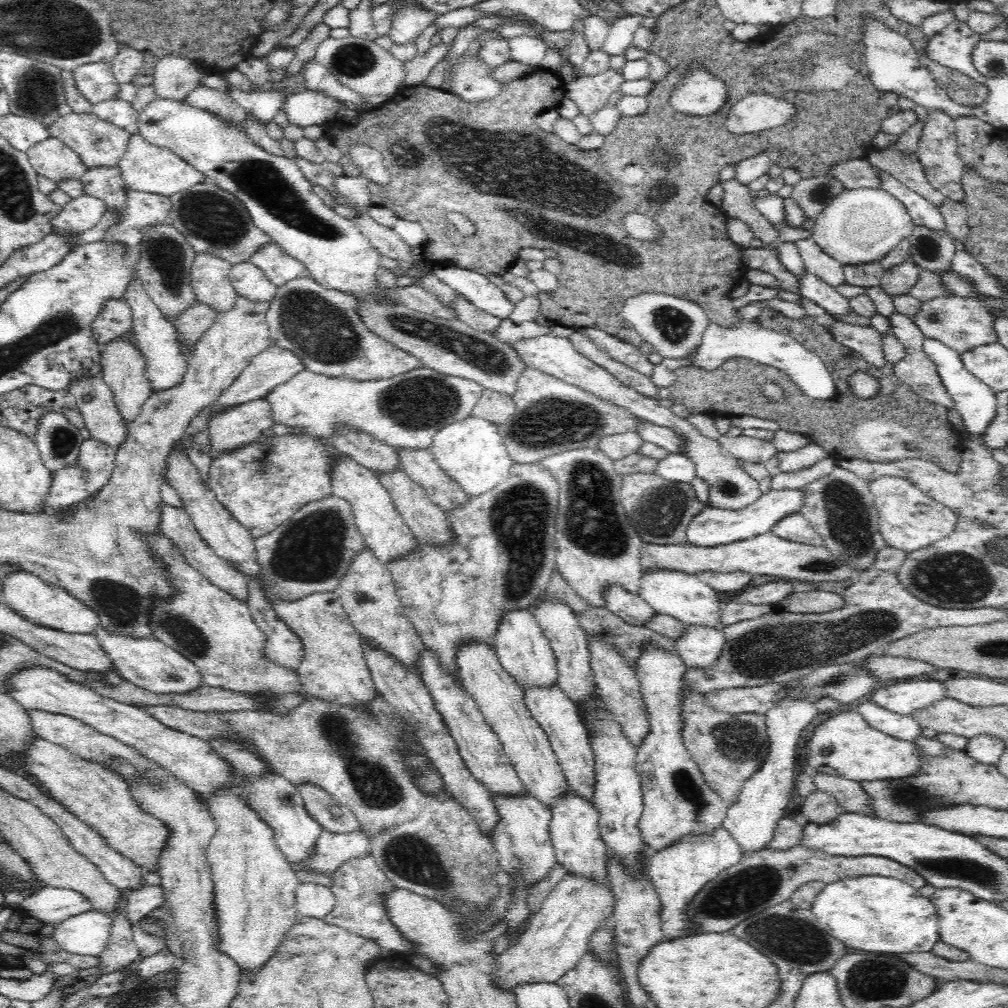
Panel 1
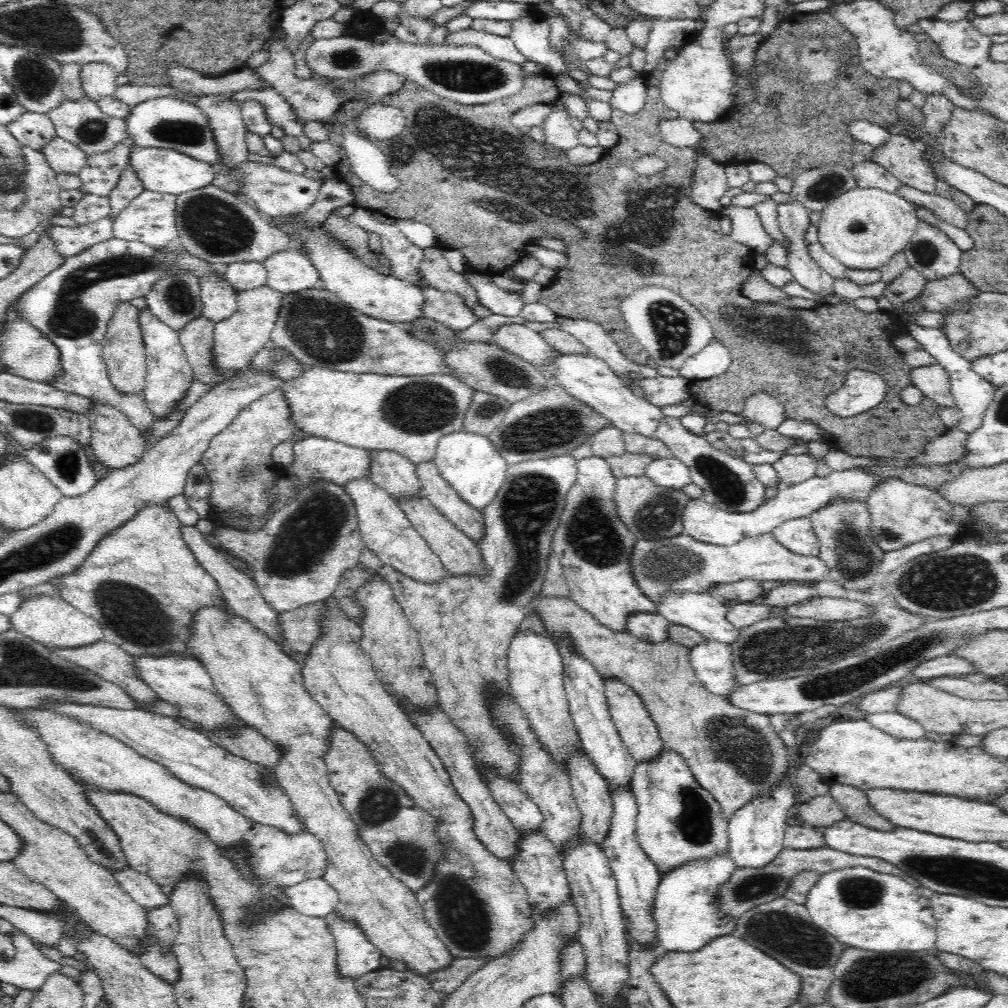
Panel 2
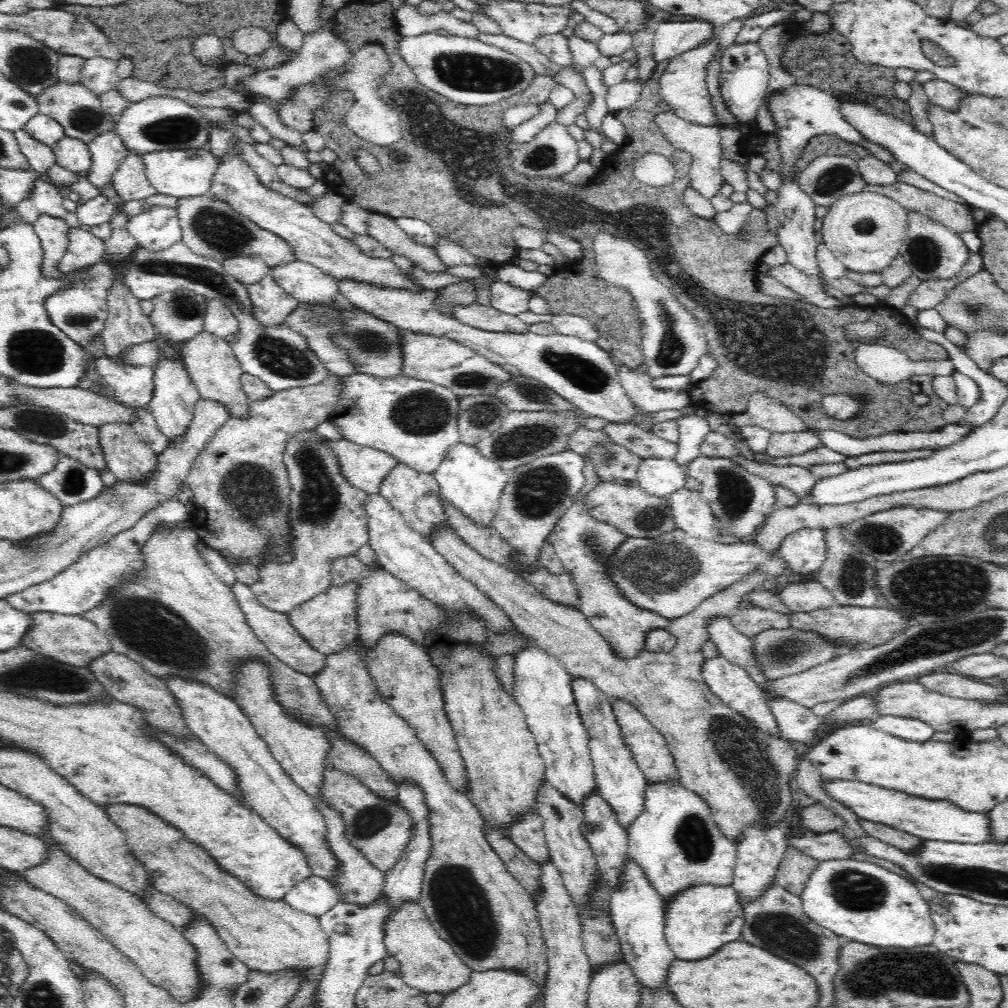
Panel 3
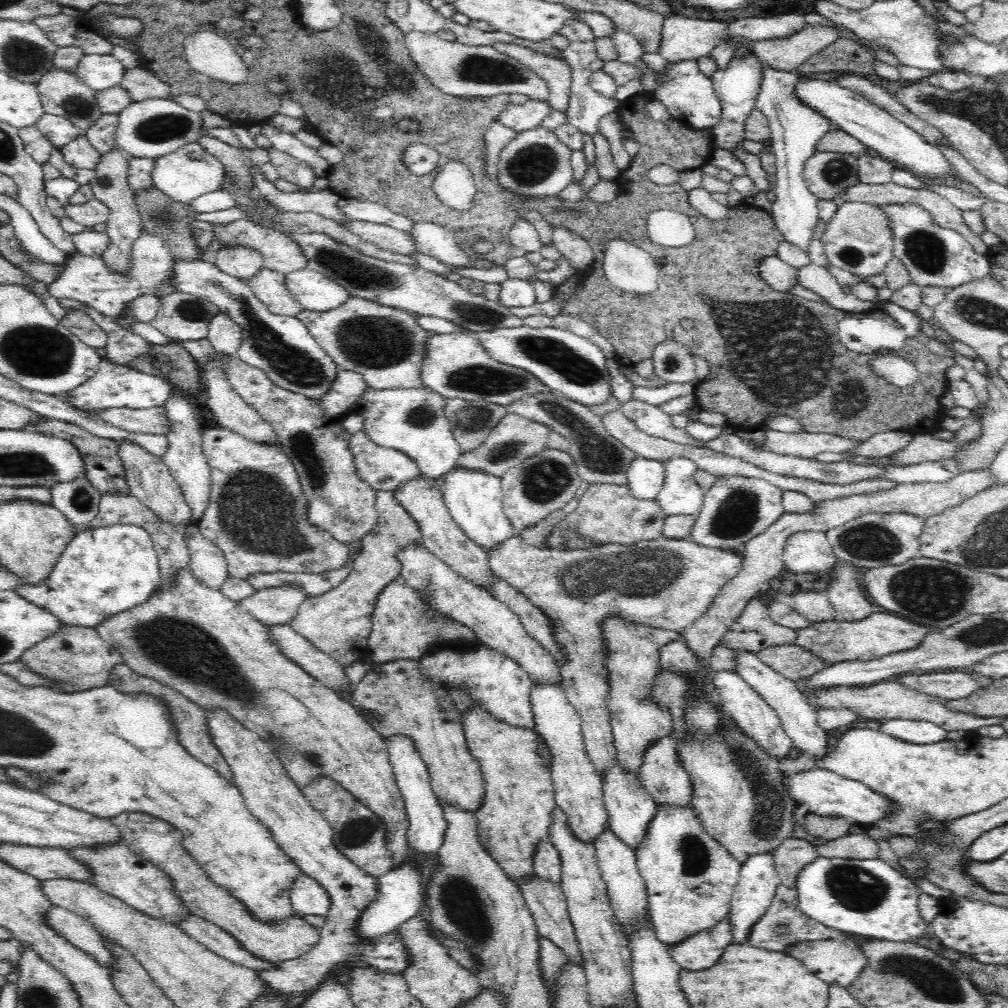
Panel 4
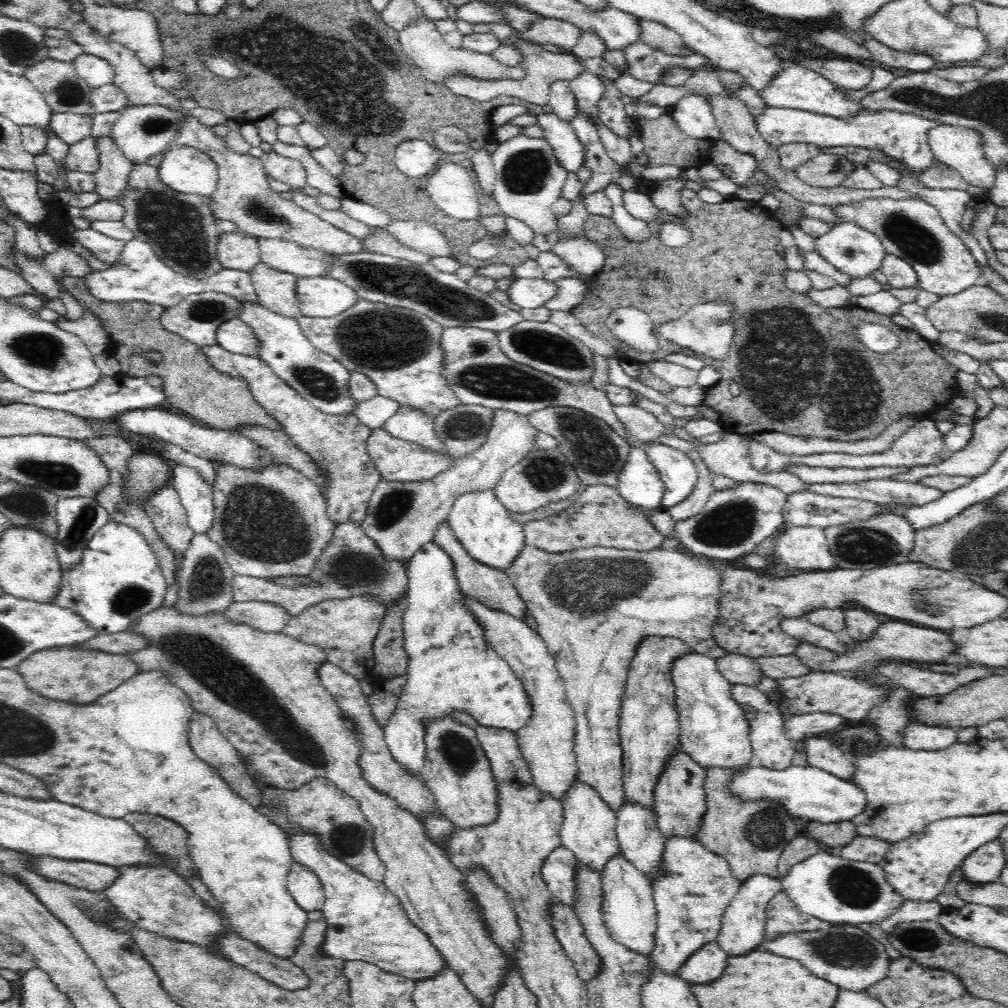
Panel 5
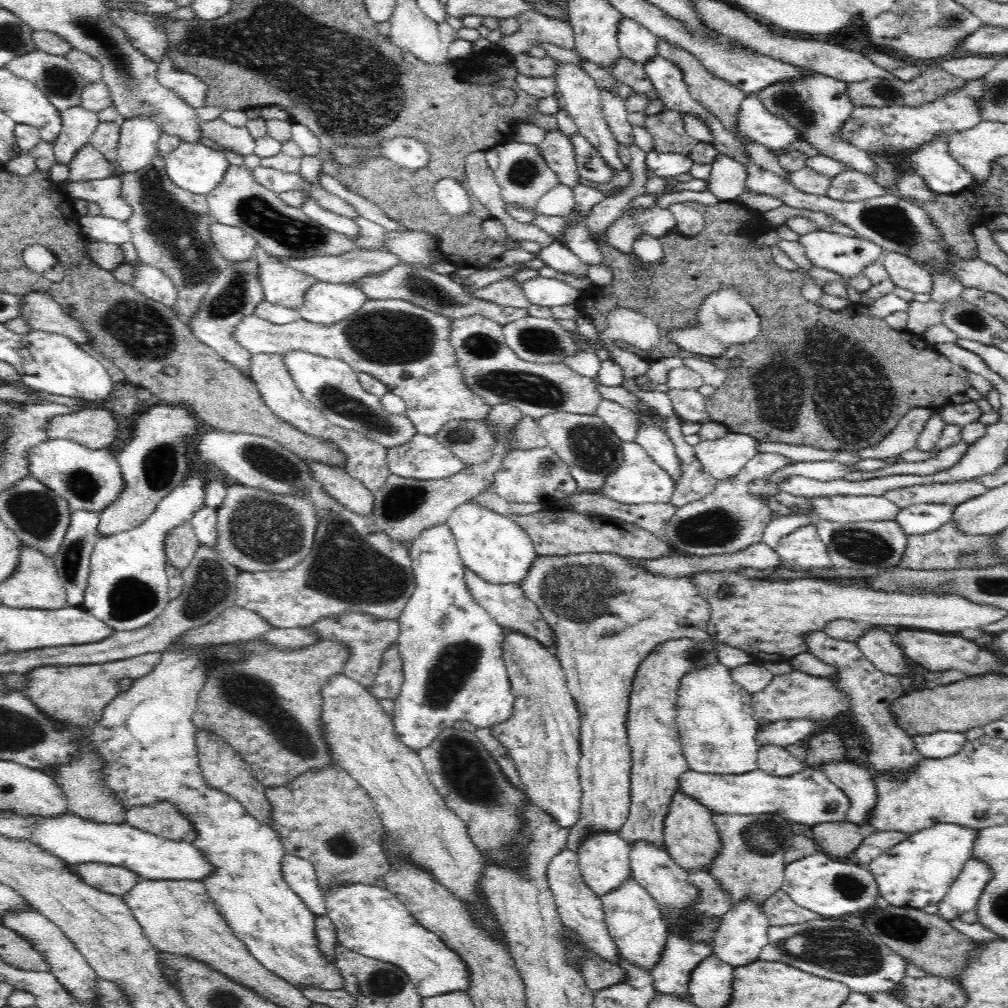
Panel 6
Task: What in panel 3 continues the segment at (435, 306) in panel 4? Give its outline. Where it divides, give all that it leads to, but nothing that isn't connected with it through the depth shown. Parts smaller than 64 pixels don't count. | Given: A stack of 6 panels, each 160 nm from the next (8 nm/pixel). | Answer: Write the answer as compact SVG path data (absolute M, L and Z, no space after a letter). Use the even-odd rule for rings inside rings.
M212 122L206 148L219 163L213 176L210 195L228 203L238 214L246 216L260 228L282 237L294 249L294 255L298 260L318 267L338 281L354 279L361 283L406 289L414 293L425 291L424 287L419 288L412 277L405 276L389 259L367 256L353 240L339 236L328 223L316 216L314 207L284 197L264 186L252 167L234 151L234 144L236 144L234 138L234 133L232 129L228 129L228 124ZM454 304L450 313L461 323L488 332L528 332L530 328L530 325L522 322L518 315L504 314L492 308L491 304Z

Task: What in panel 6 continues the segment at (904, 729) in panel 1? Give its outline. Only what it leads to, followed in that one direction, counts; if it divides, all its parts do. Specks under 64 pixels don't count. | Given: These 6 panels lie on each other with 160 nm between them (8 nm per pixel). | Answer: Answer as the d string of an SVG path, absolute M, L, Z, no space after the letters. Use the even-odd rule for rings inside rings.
M934 732L913 738L917 751L925 758L946 758L956 754L966 743L966 736L960 732Z

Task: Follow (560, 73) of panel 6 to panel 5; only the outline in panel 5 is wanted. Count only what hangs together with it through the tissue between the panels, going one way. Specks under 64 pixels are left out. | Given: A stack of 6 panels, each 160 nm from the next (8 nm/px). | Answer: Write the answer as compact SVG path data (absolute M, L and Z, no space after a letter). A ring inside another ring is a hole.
M585 70L578 78L570 80L570 90L576 97L578 112L587 114L590 123L594 123L597 128L600 128L602 121L600 121L599 102L606 92L604 79Z

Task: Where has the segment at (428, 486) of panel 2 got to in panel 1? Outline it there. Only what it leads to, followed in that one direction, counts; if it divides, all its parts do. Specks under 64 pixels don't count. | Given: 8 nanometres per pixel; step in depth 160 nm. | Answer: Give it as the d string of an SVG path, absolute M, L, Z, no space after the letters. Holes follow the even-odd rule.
M396 449L402 469L409 478L424 488L428 499L442 510L468 502L469 496L435 460L430 449Z

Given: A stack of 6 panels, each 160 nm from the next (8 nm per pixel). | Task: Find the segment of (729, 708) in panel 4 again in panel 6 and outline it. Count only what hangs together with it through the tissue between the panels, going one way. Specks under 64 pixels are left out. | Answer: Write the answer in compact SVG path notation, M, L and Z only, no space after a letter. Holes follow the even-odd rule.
M770 743L759 746L757 763L758 769L774 776L790 776L806 768L787 748Z

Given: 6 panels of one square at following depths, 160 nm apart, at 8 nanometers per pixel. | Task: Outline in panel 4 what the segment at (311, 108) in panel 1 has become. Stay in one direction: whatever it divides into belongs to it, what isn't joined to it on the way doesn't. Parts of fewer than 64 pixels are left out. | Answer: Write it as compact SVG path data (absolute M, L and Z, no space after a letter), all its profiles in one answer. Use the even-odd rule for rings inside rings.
M264 121L259 124L261 126L261 133L270 139L271 148L286 152L290 156L308 163L308 166L314 169L318 177L326 178L333 171L333 166L318 153L318 149L306 146L294 133L273 128Z

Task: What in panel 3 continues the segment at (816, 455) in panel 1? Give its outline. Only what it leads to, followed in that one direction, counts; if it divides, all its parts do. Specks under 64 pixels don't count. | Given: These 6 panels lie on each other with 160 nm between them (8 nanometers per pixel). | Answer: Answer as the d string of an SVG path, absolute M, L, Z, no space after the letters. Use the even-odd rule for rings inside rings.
M741 455L731 458L731 460L746 468L750 473L768 480L772 486L788 488L799 498L808 496L814 490L814 484L817 482L817 479L811 474L808 467L758 463L746 460Z

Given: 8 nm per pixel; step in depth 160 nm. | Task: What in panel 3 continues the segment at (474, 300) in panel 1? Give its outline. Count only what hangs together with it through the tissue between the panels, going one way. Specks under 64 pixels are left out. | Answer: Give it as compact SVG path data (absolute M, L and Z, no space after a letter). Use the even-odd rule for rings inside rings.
M494 280L490 289L492 308L514 316L528 311L531 291L498 280Z

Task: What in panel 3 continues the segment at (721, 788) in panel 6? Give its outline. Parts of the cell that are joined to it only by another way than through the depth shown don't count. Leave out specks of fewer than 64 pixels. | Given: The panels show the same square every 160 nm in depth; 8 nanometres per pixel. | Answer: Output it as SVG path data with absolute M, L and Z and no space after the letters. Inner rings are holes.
M834 778L824 779L822 783L824 783L824 787L826 787L826 791L828 791L828 795L832 799L836 799L836 801L852 809L859 819L882 823L926 840L941 840L962 844L980 844L990 840L989 813L964 811L949 800L925 799L894 789L863 783L858 780L838 780Z

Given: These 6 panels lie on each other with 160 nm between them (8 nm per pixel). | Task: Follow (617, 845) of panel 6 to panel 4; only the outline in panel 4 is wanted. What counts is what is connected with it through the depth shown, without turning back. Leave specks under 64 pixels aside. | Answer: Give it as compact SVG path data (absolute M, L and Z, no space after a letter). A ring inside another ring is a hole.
M533 683L530 691L535 732L545 740L551 752L551 779L555 788L555 801L568 818L568 827L576 839L593 844L593 840L609 822L609 812L603 799L603 780L586 755L582 723L576 708L566 698L560 683Z

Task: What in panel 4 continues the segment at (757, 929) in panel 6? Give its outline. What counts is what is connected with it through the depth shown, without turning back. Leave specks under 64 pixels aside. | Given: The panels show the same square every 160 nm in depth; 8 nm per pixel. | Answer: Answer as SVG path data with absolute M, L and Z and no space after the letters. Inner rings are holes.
M772 851L750 855L741 864L739 881L732 895L731 908L728 914L732 925L733 944L748 943L748 936L752 932L751 928L757 920L764 916L767 908L771 905L781 881L774 864L774 853Z

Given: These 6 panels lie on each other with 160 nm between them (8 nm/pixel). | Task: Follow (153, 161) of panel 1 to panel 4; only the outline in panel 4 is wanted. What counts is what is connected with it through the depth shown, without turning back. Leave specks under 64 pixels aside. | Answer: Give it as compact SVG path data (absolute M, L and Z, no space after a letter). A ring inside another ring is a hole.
M190 143L176 152L155 158L151 177L153 186L172 200L189 203L203 194L220 190L225 172L224 165L200 146L200 143Z

